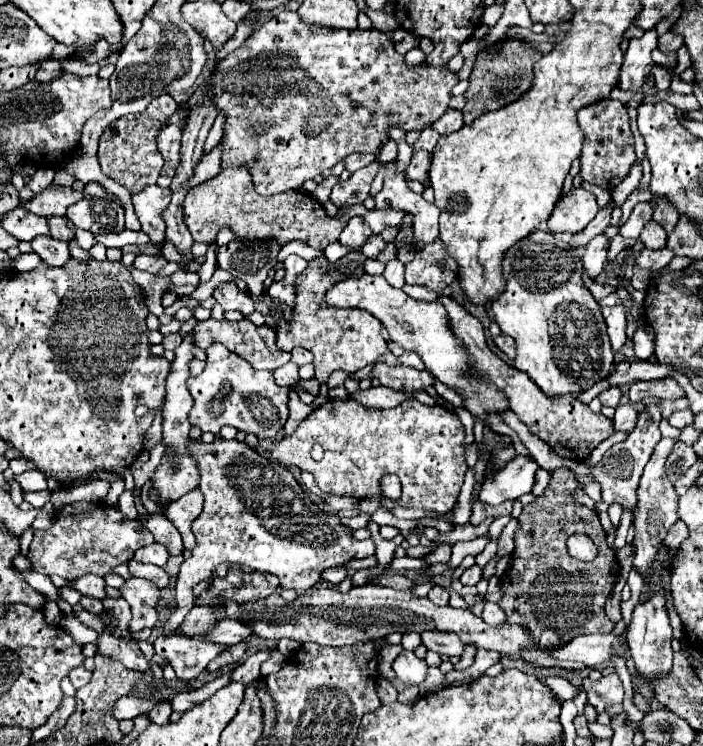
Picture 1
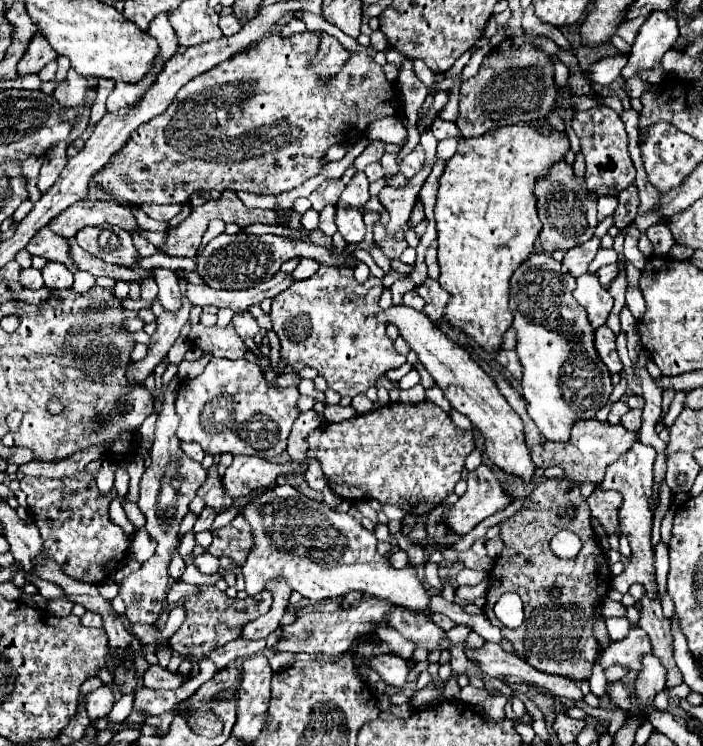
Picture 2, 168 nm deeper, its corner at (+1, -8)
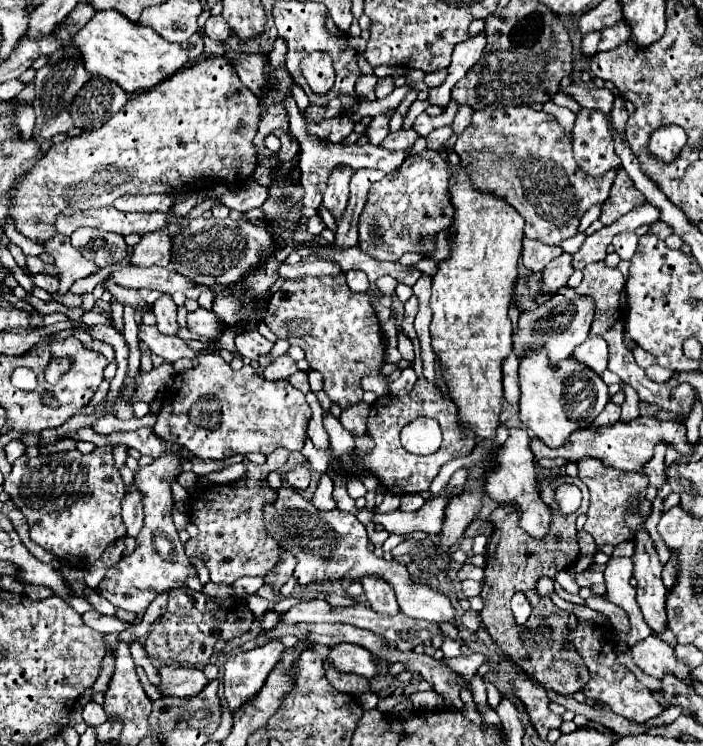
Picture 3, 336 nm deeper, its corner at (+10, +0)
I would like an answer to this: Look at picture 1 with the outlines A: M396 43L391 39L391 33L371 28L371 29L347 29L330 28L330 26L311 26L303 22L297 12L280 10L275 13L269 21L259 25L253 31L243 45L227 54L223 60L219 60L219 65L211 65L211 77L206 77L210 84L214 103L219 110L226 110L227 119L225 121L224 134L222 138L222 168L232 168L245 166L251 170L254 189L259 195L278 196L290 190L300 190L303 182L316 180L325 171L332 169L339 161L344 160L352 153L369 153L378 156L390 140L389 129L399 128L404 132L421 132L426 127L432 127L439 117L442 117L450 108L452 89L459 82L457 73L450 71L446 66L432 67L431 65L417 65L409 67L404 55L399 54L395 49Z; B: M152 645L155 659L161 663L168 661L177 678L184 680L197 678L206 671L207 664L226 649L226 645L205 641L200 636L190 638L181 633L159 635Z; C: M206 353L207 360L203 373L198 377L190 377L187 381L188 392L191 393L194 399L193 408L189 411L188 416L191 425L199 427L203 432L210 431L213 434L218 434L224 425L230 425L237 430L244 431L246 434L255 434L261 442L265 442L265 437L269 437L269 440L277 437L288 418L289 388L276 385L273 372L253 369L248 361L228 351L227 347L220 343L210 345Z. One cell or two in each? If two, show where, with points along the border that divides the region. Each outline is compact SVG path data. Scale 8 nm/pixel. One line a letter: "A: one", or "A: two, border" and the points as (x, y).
A: one
B: one
C: one

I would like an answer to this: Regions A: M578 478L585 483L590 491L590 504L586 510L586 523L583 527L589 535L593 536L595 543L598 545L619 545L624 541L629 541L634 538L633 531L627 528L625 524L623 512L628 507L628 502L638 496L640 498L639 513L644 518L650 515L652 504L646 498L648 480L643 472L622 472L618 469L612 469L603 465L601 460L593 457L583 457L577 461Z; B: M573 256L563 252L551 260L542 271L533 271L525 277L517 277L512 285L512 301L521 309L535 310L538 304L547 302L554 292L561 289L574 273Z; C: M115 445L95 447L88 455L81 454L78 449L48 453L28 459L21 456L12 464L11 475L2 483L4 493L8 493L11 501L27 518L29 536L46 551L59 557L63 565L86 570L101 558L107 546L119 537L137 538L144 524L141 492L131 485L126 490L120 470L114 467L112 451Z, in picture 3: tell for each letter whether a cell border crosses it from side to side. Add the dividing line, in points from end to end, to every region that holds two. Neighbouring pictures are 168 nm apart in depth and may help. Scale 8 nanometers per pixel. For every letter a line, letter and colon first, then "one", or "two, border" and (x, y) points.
A: one
B: two, border (542, 271), (540, 289), (544, 292), (553, 292)
C: two, border (126, 490), (121, 501), (120, 512), (121, 522), (124, 525), (126, 534)

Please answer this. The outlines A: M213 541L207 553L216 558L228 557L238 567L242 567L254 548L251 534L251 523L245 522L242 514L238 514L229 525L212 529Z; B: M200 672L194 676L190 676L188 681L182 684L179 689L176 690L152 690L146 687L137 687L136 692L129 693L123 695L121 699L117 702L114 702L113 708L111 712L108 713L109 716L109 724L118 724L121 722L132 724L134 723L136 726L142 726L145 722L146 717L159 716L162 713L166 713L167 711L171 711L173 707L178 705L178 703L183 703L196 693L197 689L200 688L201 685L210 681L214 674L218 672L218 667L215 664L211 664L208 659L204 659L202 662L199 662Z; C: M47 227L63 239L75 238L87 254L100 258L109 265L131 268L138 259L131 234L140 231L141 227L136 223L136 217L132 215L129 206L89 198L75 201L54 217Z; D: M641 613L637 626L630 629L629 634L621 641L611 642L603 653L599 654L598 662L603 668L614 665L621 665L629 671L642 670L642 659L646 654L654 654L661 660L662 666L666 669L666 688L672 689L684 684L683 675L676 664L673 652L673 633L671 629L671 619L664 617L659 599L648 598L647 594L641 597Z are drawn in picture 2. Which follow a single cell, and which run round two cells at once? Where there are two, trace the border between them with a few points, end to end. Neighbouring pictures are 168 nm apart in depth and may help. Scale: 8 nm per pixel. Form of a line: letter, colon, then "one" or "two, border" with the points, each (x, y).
A: one
B: two, border (134, 693), (131, 711), (124, 721)
C: two, border (130, 234), (125, 229), (105, 224), (88, 225), (80, 229), (75, 237)
D: two, border (637, 626), (649, 638), (653, 653)

